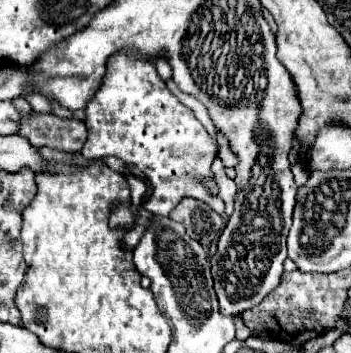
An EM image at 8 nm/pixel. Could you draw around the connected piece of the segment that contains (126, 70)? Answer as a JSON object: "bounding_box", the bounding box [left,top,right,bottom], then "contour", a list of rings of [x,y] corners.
{"bounding_box":[80,50,224,216],"contour":[[[126,50],[112,54],[108,58],[102,86],[96,90],[94,98],[86,104],[84,112],[86,112],[88,140],[82,146],[80,154],[86,160],[116,156],[116,158],[124,160],[126,164],[134,164],[138,170],[142,170],[144,176],[152,182],[152,186],[156,190],[144,206],[148,212],[168,216],[174,210],[174,206],[182,200],[182,196],[194,196],[206,204],[210,204],[210,208],[216,210],[218,214],[224,214],[224,202],[218,196],[210,194],[210,190],[206,190],[206,184],[204,184],[208,176],[214,176],[210,166],[216,158],[216,144],[208,136],[204,126],[196,120],[194,112],[188,106],[184,106],[166,88],[166,82],[158,76],[152,62],[146,62],[146,58],[138,58],[138,54],[130,56],[130,54],[126,54]]]}

